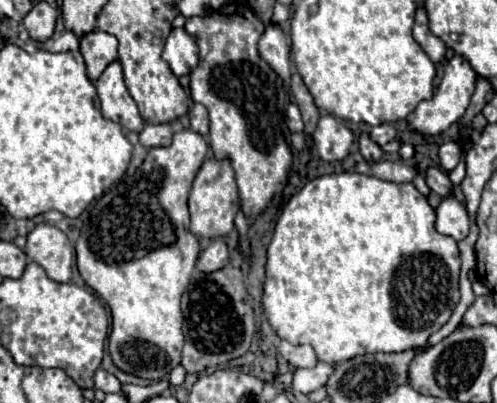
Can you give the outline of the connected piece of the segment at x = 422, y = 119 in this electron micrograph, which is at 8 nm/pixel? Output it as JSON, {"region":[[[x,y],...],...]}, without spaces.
{"region":[[[453,56],[451,62],[445,66],[445,74],[443,74],[443,80],[441,80],[435,96],[431,100],[423,100],[415,108],[411,118],[407,118],[409,130],[423,134],[423,136],[435,136],[435,134],[445,132],[451,124],[455,124],[465,114],[469,100],[475,92],[475,82],[477,82],[477,74],[471,70],[467,60],[463,60],[461,56]]]}

